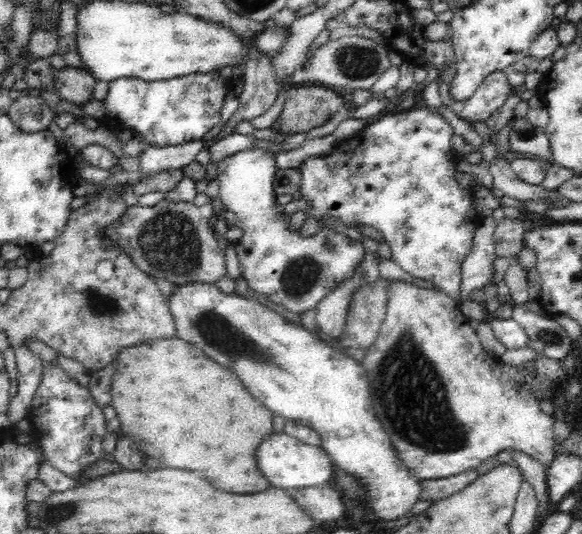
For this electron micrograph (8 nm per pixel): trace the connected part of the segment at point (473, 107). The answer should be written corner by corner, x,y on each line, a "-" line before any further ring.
503,70
494,71
485,77
470,98
456,102
450,96
448,89
451,83
447,80
440,80
438,84
438,92
443,98
443,105
448,106
456,116
466,122
486,122
490,116
497,117
498,109
504,105
510,95
524,92
524,84
515,89
508,82

